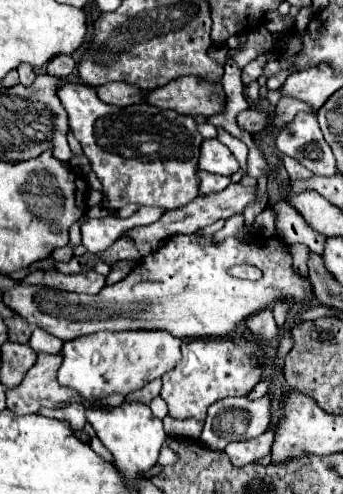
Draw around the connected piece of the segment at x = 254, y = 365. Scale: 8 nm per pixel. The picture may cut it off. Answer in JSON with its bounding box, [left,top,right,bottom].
[160,337,264,419]

